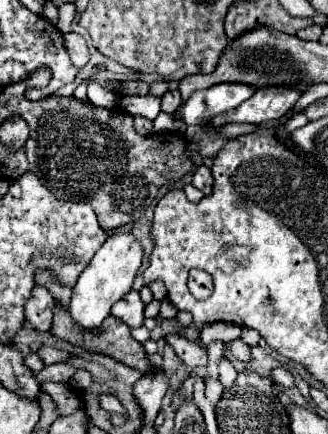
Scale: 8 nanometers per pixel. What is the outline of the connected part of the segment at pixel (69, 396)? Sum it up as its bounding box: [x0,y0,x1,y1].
[42,381,76,415]

